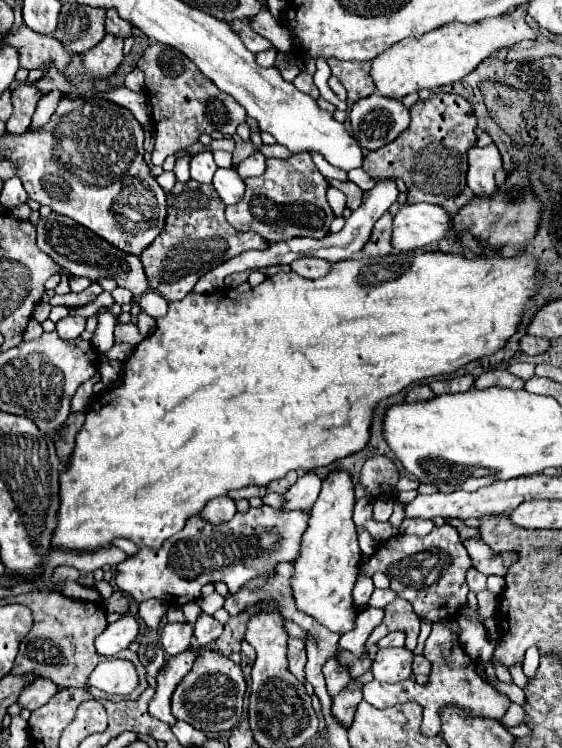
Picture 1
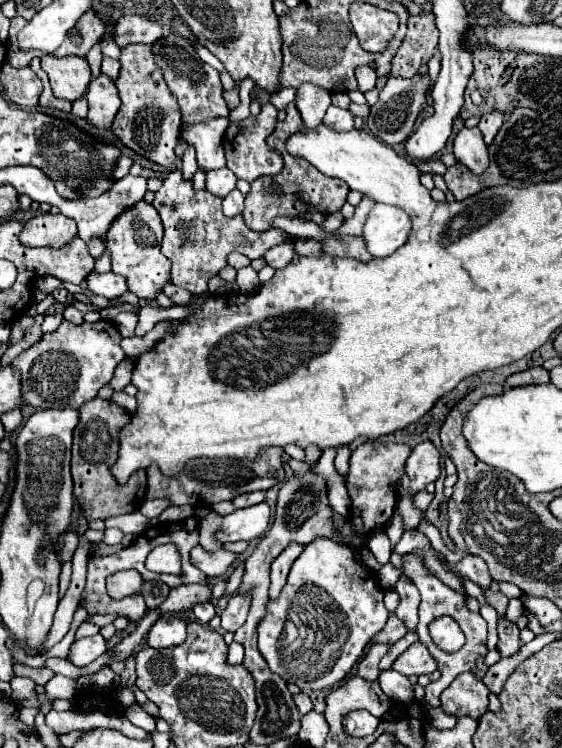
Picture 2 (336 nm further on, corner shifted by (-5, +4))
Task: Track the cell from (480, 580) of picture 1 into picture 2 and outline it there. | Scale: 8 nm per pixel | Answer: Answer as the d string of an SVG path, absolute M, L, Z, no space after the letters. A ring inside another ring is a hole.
M488 591L486 593L486 599L488 599L488 603L498 611L498 615L500 617L504 617L504 613L506 613L506 607L508 607L508 597L504 595L504 593L500 593L500 591Z

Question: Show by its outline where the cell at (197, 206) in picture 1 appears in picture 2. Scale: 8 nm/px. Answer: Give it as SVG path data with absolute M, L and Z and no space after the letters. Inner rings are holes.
M172 171L162 179L162 187L156 191L154 203L158 215L164 223L164 241L162 253L172 261L172 283L188 289L194 295L200 295L208 289L208 279L218 275L226 267L226 255L238 251L250 259L258 259L266 249L282 243L294 241L294 237L268 229L256 233L246 227L242 215L228 219L222 213L222 199L204 191L194 191L192 181L184 181L180 171Z

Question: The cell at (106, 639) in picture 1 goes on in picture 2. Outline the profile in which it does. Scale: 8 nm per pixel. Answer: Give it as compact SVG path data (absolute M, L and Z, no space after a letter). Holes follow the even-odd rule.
M102 635L82 637L72 643L70 653L68 653L68 661L76 667L86 667L94 659L98 659L102 653L106 653L106 641Z

